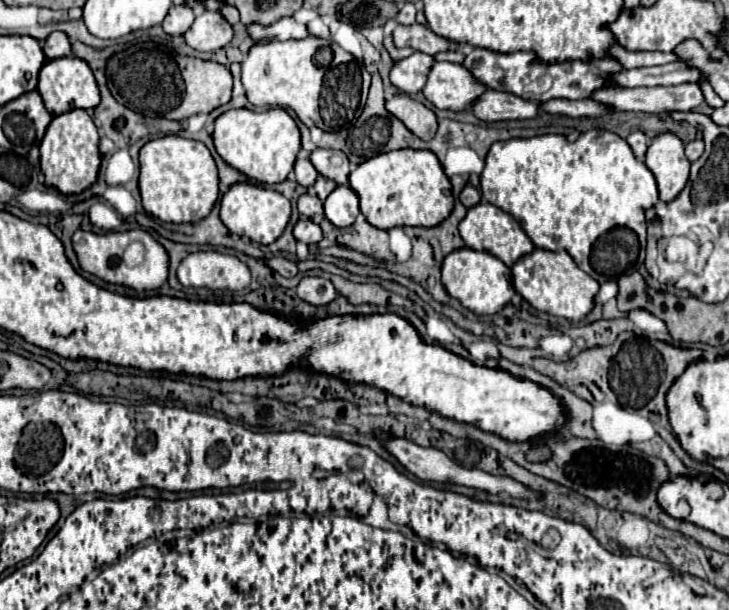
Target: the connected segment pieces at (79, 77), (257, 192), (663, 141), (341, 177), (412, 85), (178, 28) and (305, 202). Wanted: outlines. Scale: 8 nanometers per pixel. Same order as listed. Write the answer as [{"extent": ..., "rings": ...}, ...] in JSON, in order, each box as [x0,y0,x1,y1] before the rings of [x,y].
[{"extent":[36,55,100,115],"rings":[[[74,55],[46,61],[44,67],[40,69],[40,79],[38,79],[36,89],[40,91],[44,105],[52,115],[66,113],[70,109],[92,109],[100,103],[100,93],[98,93],[98,87],[96,87],[96,81],[88,63]]]},{"extent":[220,183,290,245],"rings":[[[234,183],[220,199],[220,219],[230,229],[230,233],[250,237],[254,243],[260,245],[270,245],[282,235],[290,219],[290,201],[282,193],[260,185]]]},{"extent":[644,133,690,199],"rings":[[[660,133],[650,141],[644,163],[656,177],[660,199],[676,199],[684,189],[690,171],[690,161],[684,155],[684,143],[674,133]]]},{"extent":[310,149,350,185],"rings":[[[314,149],[310,153],[310,161],[316,167],[316,171],[322,173],[324,177],[334,179],[338,185],[346,185],[348,183],[350,165],[348,165],[348,157],[342,151]]]},{"extent":[390,51,434,95],"rings":[[[414,51],[410,57],[394,61],[394,65],[390,69],[390,81],[394,87],[402,89],[408,95],[418,93],[424,89],[432,65],[434,65],[432,55]]]},{"extent":[162,5,194,35],"rings":[[[172,5],[166,19],[162,21],[162,27],[168,35],[184,35],[186,29],[194,23],[194,9],[188,5]]]},{"extent":[298,193,322,217],"rings":[[[304,193],[304,195],[300,195],[300,199],[298,199],[298,211],[300,211],[302,215],[308,215],[308,217],[320,215],[320,213],[322,213],[322,201],[320,201],[318,195],[314,195],[314,193]]]}]

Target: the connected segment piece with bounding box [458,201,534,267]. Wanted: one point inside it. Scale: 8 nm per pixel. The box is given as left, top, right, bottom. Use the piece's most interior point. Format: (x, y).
(486, 227)

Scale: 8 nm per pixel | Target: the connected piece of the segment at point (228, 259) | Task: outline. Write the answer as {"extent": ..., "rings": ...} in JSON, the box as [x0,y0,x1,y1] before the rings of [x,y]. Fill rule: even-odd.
{"extent":[178,251,250,291],"rings":[[[194,251],[178,267],[178,281],[184,287],[208,287],[240,291],[250,283],[250,269],[234,255],[218,251]]]}

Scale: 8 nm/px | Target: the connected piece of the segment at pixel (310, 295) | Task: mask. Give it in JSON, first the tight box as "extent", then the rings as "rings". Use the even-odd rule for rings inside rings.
{"extent":[296,277,336,305],"rings":[[[302,277],[296,287],[296,293],[300,299],[312,305],[326,305],[336,297],[334,285],[324,277]]]}

